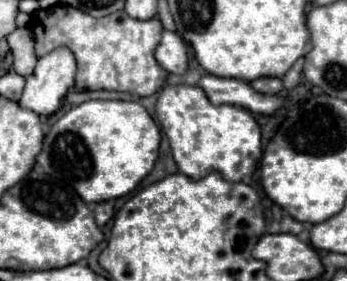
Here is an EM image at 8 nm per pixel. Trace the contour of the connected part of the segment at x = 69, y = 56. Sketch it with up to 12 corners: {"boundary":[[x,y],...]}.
{"boundary":[[59,47],[37,61],[19,105],[53,115],[73,87],[75,57]]}

